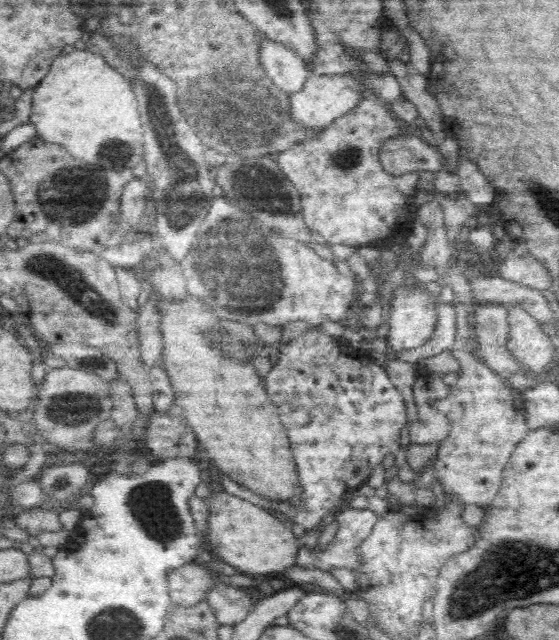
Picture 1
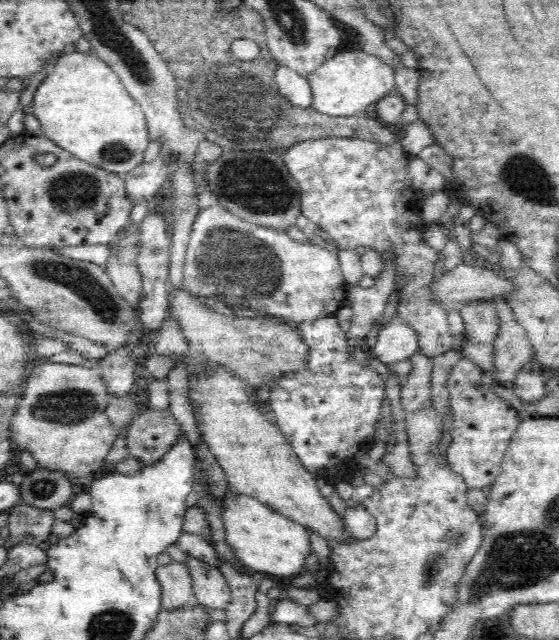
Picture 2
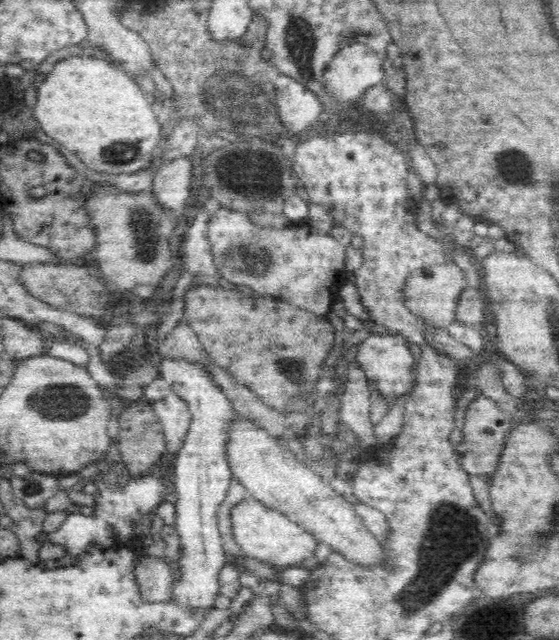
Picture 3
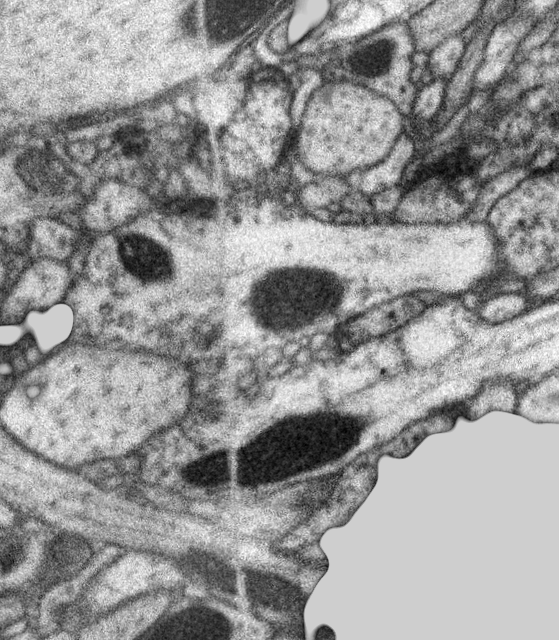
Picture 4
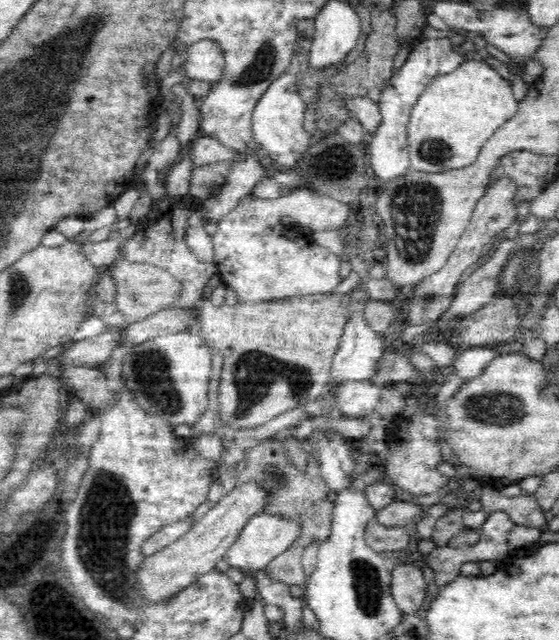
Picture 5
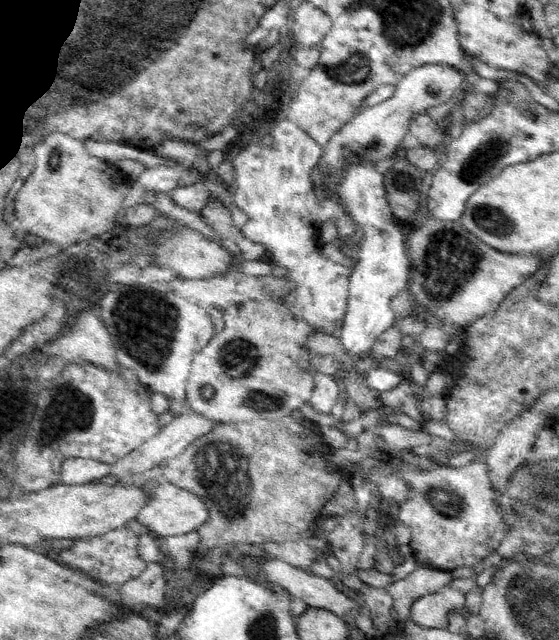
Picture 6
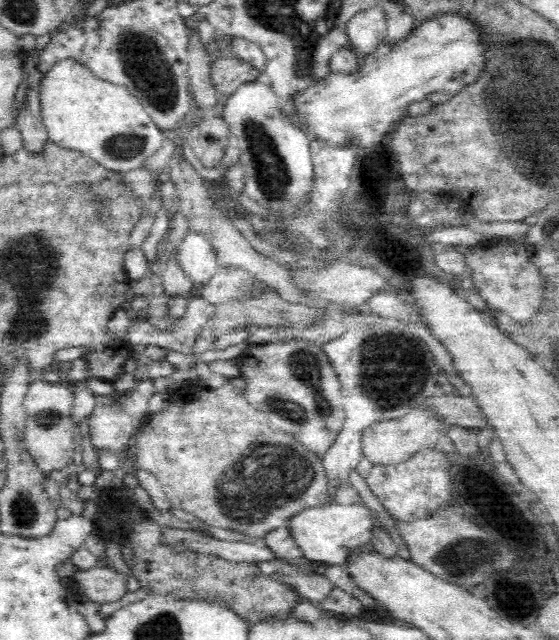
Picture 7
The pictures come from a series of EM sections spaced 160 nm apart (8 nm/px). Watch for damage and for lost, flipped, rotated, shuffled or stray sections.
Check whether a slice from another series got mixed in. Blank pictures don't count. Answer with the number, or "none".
4

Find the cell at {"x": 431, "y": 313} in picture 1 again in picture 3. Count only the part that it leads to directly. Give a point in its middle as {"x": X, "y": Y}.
{"x": 388, "y": 365}

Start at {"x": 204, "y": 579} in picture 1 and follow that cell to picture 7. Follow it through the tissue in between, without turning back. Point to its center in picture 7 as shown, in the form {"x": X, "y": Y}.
{"x": 102, "y": 585}

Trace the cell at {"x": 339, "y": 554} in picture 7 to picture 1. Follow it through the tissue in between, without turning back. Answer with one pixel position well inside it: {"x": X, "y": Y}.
{"x": 251, "y": 539}

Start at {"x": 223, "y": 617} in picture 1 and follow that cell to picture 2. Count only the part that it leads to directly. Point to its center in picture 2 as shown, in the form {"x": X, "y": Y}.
{"x": 210, "y": 588}

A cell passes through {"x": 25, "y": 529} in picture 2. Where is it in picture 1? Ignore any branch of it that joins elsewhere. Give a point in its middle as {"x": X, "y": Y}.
{"x": 36, "y": 520}

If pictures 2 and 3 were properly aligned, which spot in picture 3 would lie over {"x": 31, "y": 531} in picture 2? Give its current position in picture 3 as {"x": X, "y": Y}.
{"x": 31, "y": 524}

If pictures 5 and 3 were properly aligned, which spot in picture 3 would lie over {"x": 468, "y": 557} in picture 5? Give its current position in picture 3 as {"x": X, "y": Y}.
{"x": 80, "y": 549}

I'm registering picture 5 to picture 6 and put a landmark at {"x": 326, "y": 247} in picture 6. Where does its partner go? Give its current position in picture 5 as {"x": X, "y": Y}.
{"x": 297, "y": 236}

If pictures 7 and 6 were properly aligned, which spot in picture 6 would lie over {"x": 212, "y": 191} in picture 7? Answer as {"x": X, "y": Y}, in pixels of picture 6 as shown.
{"x": 391, "y": 225}

